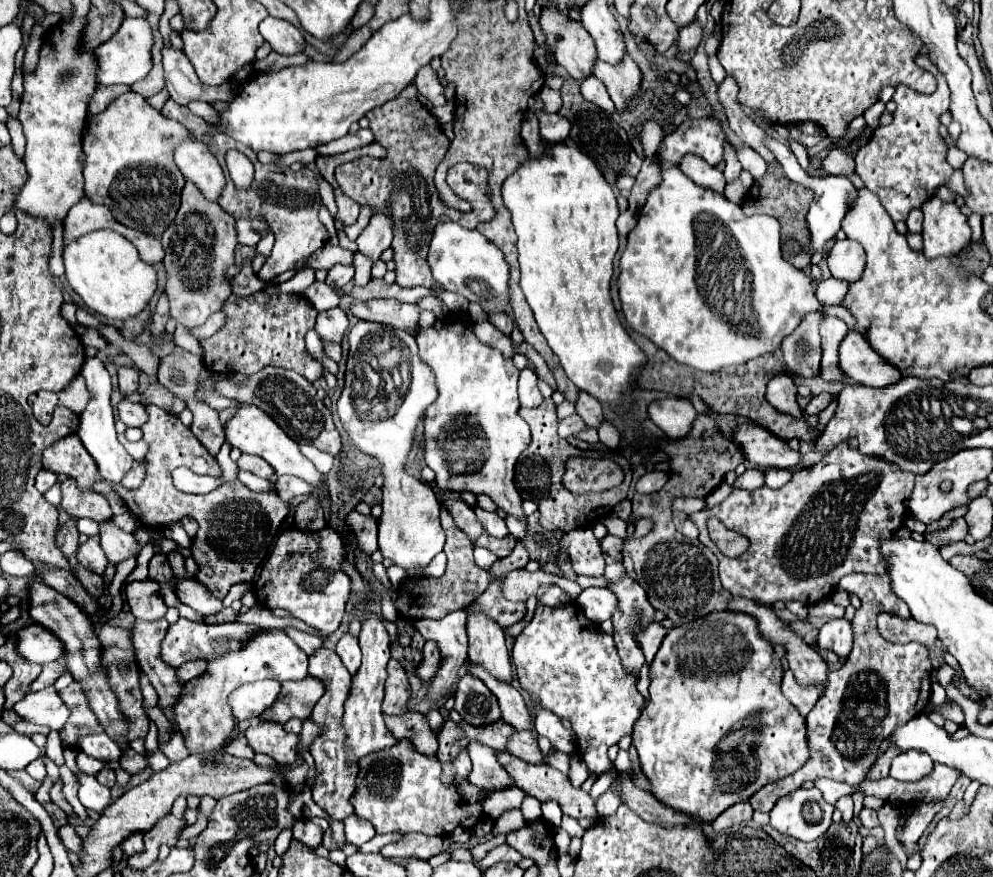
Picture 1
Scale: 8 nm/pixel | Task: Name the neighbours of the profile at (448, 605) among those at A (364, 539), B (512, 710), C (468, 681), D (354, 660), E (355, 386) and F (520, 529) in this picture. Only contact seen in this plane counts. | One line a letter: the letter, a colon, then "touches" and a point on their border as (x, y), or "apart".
A: apart
B: apart
C: apart
D: apart
E: touches (443, 529)
F: apart

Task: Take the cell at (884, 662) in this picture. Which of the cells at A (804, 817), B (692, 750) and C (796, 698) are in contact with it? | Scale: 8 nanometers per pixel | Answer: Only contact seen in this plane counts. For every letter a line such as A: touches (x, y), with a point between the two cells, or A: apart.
A: touches (783, 796)
B: touches (795, 770)
C: touches (814, 703)

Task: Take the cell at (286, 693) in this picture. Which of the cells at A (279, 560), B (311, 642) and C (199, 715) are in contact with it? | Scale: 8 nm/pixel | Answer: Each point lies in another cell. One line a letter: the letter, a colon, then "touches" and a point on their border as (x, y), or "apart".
A: apart
B: apart
C: touches (293, 680)

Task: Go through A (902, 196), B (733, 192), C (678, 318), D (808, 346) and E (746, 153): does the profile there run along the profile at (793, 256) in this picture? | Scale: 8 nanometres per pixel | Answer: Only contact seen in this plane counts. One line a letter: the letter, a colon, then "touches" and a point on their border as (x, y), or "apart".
A: apart
B: touches (743, 198)
C: touches (779, 235)
D: apart
E: touches (764, 173)

